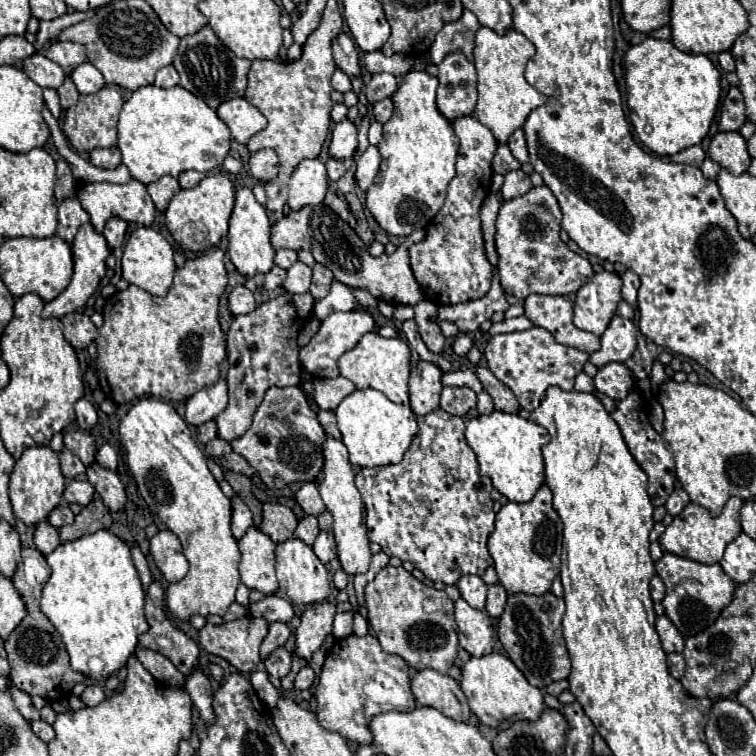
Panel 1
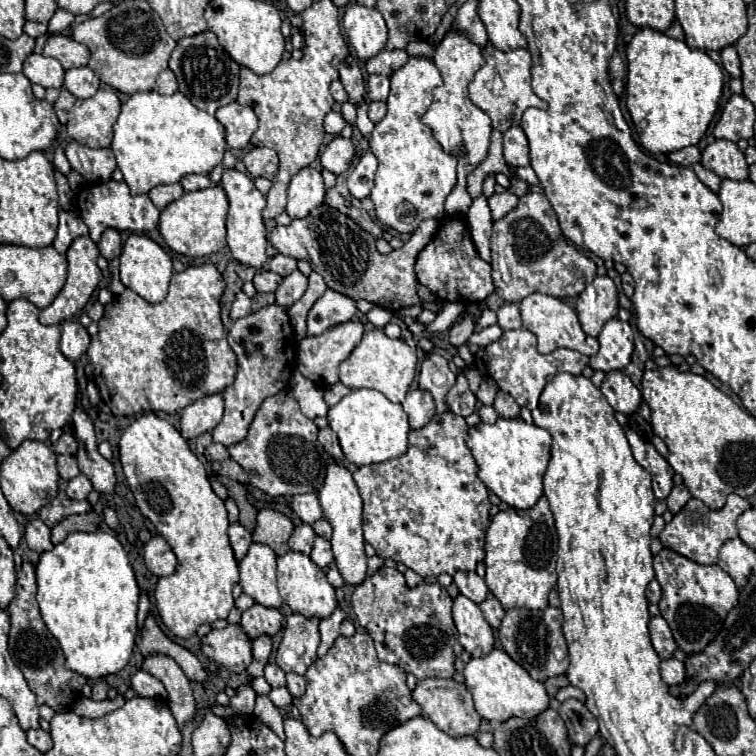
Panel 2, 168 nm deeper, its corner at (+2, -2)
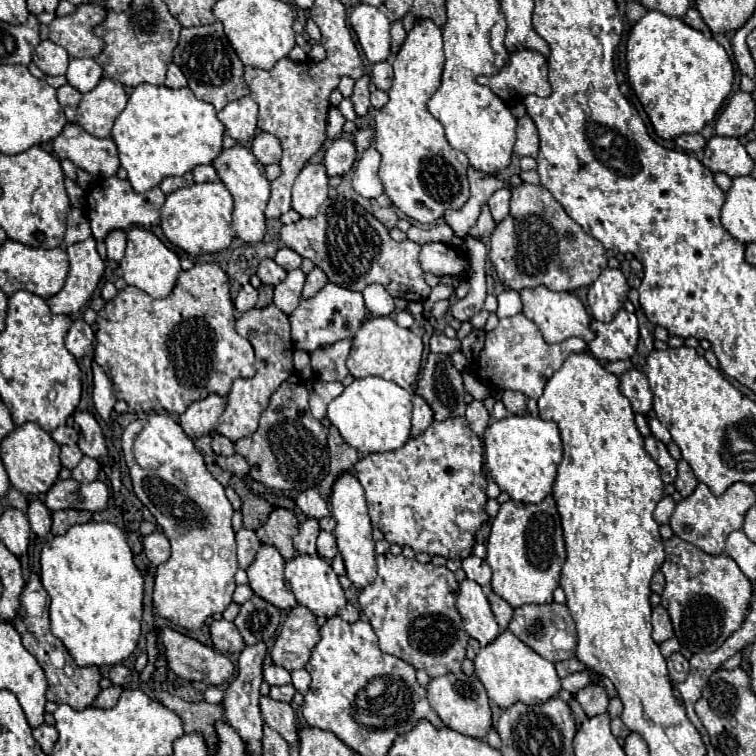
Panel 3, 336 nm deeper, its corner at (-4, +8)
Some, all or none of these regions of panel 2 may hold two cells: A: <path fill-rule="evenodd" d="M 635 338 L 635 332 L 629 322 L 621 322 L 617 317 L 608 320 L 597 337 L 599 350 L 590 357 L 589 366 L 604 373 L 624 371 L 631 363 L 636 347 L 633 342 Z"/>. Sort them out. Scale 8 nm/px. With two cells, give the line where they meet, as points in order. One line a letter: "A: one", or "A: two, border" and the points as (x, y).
A: one

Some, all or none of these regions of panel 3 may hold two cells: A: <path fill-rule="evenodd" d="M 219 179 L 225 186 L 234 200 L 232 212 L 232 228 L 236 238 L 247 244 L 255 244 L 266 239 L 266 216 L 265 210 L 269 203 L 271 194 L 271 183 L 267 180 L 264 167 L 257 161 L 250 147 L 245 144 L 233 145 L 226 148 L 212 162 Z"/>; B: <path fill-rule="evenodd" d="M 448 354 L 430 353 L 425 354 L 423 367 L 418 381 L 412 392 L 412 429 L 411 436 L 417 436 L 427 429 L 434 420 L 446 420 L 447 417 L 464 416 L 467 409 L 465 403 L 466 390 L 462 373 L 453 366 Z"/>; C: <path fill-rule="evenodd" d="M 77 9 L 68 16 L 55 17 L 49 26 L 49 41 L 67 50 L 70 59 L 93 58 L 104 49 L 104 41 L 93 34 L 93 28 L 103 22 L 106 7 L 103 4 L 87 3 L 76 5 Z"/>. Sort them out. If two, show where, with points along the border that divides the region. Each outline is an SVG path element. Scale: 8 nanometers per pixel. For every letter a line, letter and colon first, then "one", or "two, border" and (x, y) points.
A: one
B: two, border (414, 390), (429, 405), (434, 418)
C: one

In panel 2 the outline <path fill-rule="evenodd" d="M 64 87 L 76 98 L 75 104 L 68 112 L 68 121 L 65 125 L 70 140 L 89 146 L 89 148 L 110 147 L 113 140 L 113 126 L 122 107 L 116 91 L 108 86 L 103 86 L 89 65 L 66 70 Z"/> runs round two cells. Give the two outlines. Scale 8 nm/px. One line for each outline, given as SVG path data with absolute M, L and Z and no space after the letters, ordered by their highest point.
M88 66L70 68L64 74L64 87L76 99L87 99L100 90L101 83L95 72Z
M101 85L100 90L91 98L75 99L75 104L68 112L68 121L67 125L65 125L70 140L89 146L89 148L100 149L110 147L113 140L113 126L117 117L119 117L122 107L122 103L117 97L114 89Z

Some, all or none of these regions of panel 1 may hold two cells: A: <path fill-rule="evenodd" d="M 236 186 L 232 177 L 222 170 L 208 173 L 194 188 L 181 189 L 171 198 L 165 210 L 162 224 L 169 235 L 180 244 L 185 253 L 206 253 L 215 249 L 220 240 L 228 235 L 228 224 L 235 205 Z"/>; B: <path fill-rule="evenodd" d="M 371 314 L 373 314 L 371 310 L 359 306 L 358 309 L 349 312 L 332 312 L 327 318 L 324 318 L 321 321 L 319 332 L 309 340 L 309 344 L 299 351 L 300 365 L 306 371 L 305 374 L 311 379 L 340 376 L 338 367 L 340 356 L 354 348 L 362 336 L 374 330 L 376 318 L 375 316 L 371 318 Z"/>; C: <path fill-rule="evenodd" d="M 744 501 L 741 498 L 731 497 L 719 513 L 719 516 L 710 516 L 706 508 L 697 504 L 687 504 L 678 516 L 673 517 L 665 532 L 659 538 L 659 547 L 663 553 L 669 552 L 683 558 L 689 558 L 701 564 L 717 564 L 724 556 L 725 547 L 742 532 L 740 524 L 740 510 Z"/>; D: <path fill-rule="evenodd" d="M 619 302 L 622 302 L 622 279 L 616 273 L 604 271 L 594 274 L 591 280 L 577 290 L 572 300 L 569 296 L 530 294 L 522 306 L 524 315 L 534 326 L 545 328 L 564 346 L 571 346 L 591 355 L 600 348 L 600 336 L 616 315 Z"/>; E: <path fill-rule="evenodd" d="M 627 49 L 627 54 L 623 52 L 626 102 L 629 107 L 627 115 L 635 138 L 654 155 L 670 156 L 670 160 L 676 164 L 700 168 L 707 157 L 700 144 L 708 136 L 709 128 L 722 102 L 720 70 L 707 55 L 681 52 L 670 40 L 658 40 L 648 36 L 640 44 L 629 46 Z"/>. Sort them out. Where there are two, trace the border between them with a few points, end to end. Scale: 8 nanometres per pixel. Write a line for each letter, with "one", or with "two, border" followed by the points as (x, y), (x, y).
A: one
B: one
C: one
D: two, border (572, 299), (573, 322), (581, 329), (591, 331), (599, 337)
E: two, border (699, 145), (685, 147), (670, 157)

